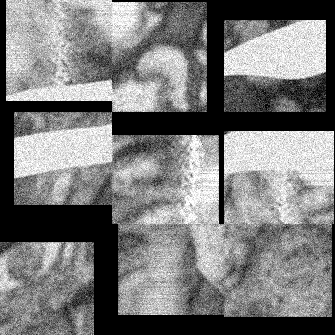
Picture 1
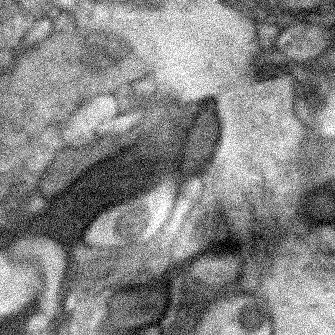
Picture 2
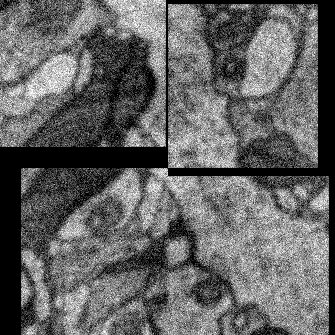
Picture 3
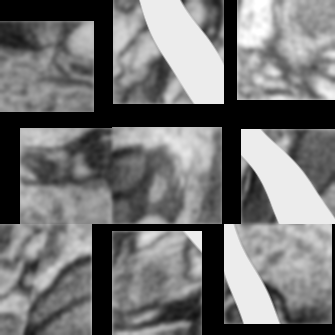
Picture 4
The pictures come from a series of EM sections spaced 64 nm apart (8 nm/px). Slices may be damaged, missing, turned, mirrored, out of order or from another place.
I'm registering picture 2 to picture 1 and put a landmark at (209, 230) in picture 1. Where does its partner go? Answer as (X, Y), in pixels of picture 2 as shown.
(235, 113)

